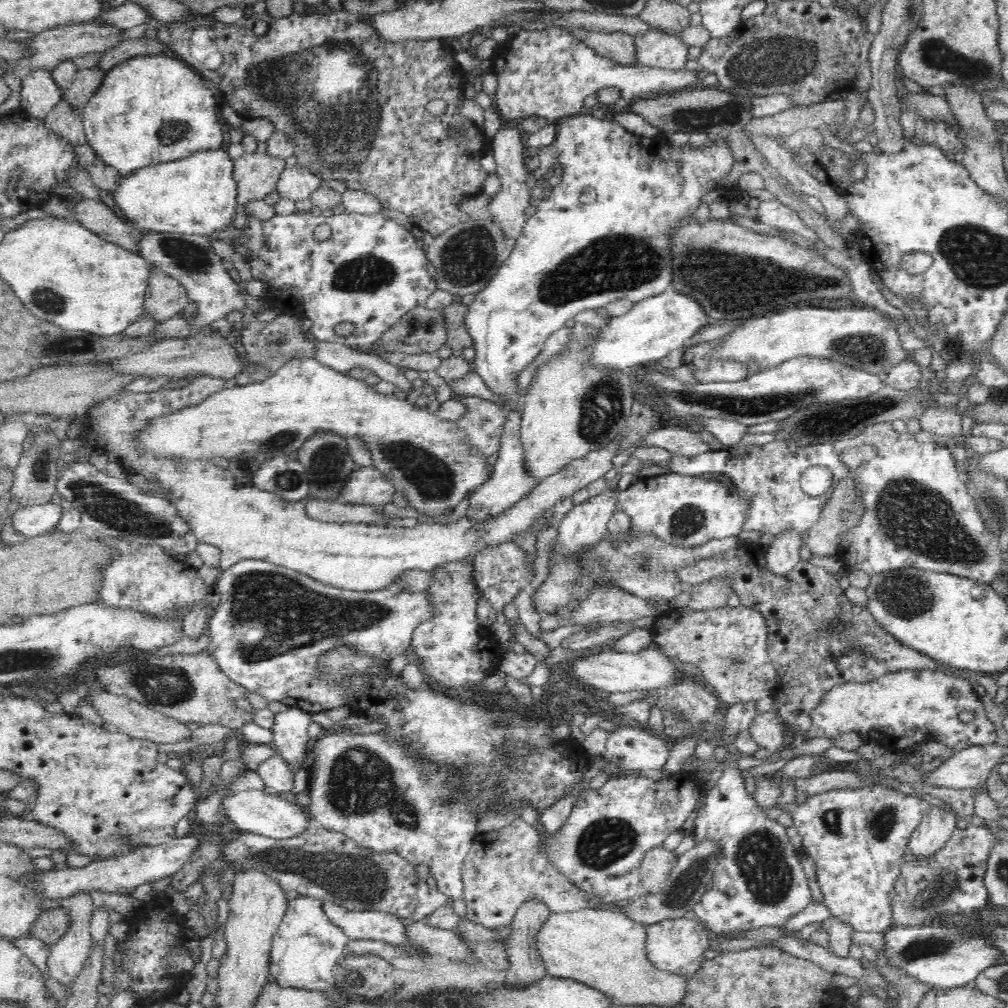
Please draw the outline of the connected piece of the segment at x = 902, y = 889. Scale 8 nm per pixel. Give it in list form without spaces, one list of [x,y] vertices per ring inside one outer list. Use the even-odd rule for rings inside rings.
[[[966,823],[958,825],[942,848],[936,849],[936,852],[925,857],[918,857],[914,853],[910,853],[907,848],[901,856],[900,876],[896,878],[894,888],[888,894],[893,925],[904,928],[931,926],[939,919],[960,915],[961,912],[973,913],[977,909],[990,905],[989,893],[985,884],[985,873],[987,856],[989,850],[994,846],[996,838],[994,830],[986,826],[974,826]]]

